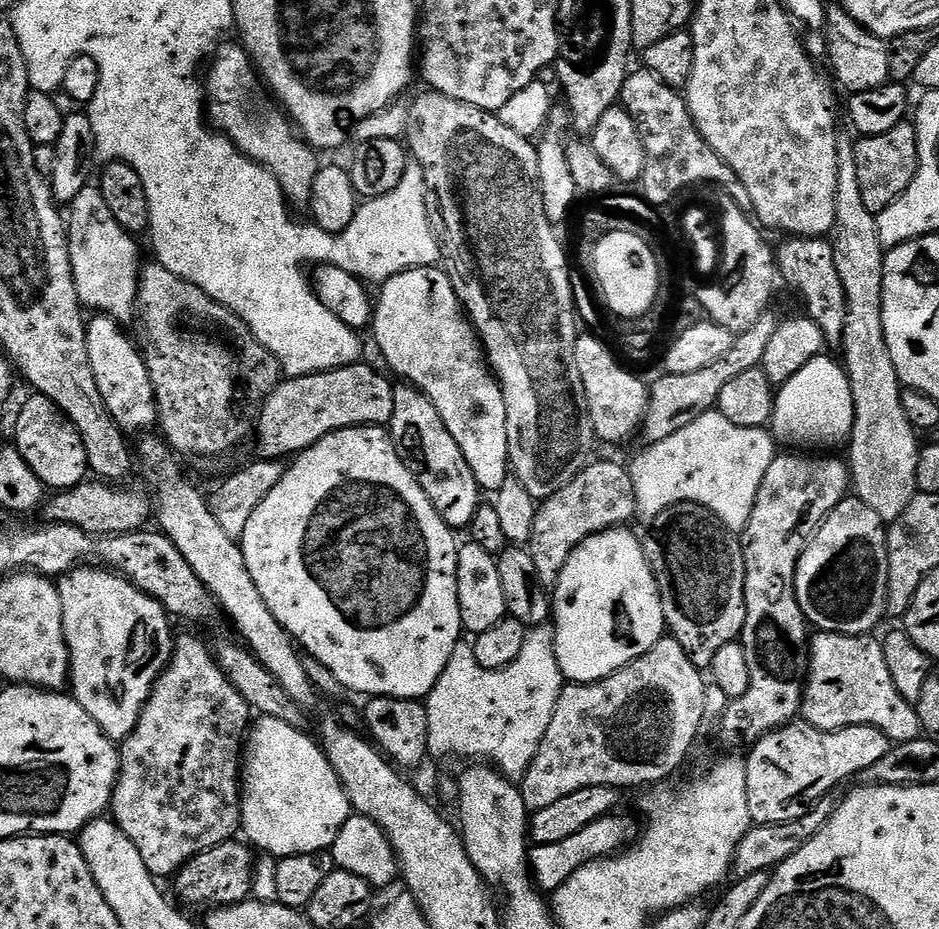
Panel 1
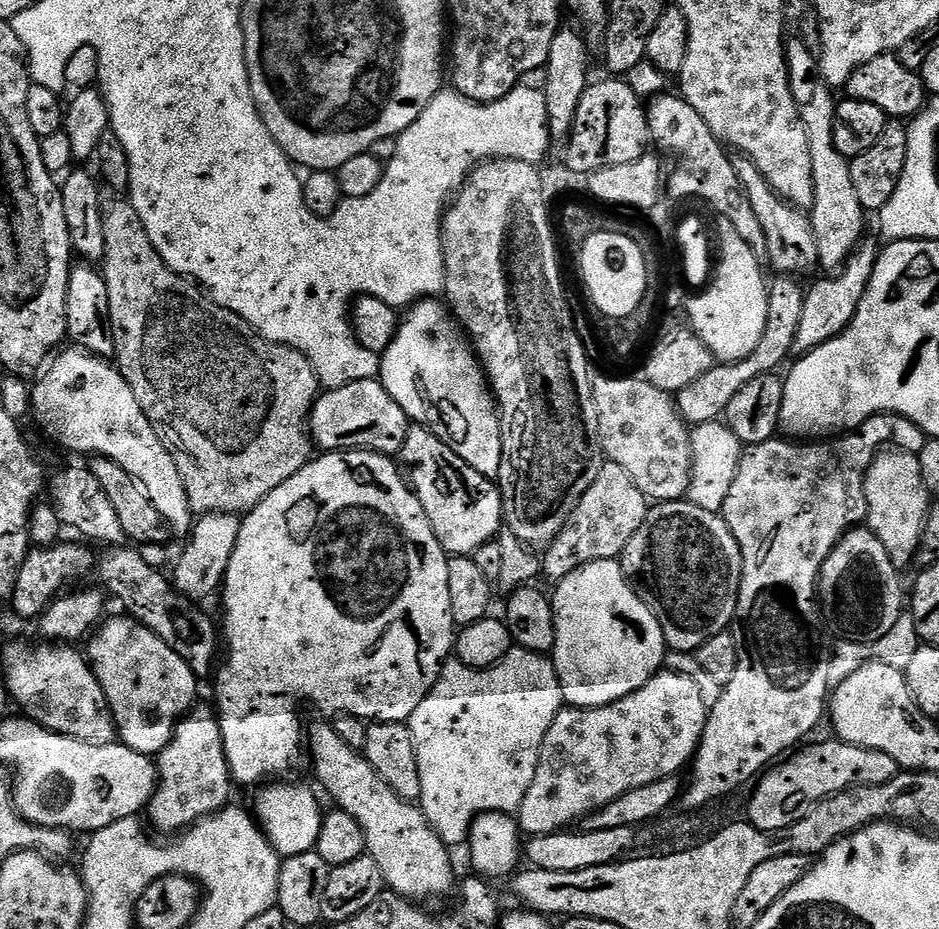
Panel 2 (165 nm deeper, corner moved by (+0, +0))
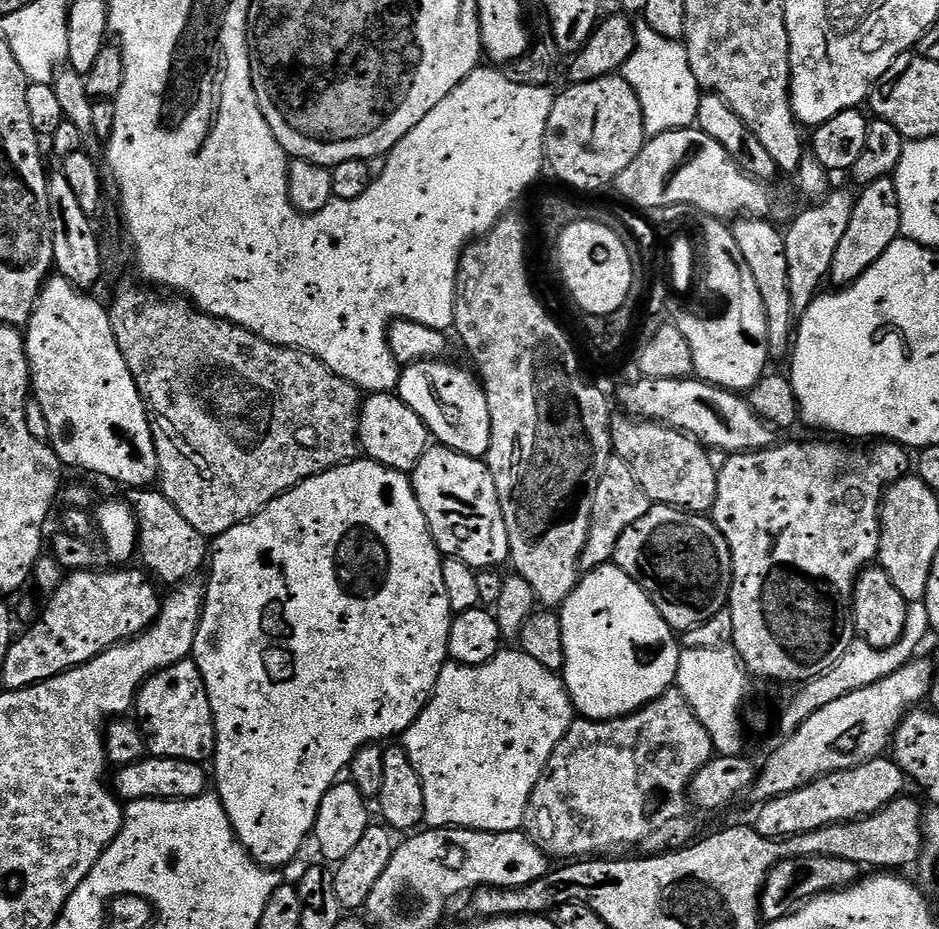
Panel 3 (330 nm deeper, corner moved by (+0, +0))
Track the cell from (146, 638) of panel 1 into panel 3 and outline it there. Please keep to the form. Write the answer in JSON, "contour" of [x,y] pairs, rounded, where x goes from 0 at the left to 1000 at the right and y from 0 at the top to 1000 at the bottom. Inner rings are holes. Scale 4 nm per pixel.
{"contour":[[[201,708],[165,723],[145,748],[143,771],[155,793],[155,805],[163,815],[201,818],[217,822],[230,813],[230,783],[224,751],[208,710]]]}

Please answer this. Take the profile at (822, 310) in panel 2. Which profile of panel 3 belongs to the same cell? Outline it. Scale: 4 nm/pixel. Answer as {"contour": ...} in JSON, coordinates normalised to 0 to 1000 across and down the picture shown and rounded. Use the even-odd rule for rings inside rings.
{"contour":[[[950,189],[935,192],[935,196],[919,199],[915,206],[909,230],[905,233],[905,243],[888,273],[884,301],[890,308],[902,308],[918,299],[918,295],[922,295],[922,291],[927,291],[927,286],[935,282],[935,278],[939,278],[944,269],[948,269],[951,260],[960,257],[961,226],[956,222],[956,200],[953,193]]]}

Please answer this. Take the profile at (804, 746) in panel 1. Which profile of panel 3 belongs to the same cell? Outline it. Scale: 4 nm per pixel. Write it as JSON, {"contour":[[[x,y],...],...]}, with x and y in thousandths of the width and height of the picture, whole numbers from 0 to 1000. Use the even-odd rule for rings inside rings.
{"contour":[[[945,813],[918,820],[905,829],[892,829],[888,833],[872,835],[867,842],[819,861],[808,871],[803,890],[807,898],[821,904],[834,904],[855,896],[866,896],[885,887],[913,883],[939,872],[957,857],[964,856],[965,836],[953,817]]]}

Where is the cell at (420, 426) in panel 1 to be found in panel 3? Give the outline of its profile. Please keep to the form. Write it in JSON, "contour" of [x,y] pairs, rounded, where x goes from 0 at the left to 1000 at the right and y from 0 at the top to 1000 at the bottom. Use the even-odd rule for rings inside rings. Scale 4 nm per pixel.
{"contour":[[[460,480],[437,509],[439,525],[465,590],[474,600],[491,603],[508,614],[524,614],[542,602],[541,576],[530,527],[514,494],[481,482]]]}

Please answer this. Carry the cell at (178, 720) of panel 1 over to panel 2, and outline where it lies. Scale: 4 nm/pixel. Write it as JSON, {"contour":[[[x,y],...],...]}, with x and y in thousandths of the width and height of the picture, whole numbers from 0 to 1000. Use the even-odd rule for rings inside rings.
{"contour":[[[209,760],[203,763],[188,778],[183,797],[170,808],[170,813],[165,815],[164,821],[168,832],[168,843],[166,854],[162,857],[162,862],[158,864],[155,878],[159,878],[175,898],[191,898],[204,887],[210,887],[217,878],[225,878],[227,874],[234,874],[237,870],[244,869],[249,849],[247,830],[243,827],[243,817],[239,806],[239,791],[234,785],[234,776],[231,767],[225,761],[213,762]]]}

